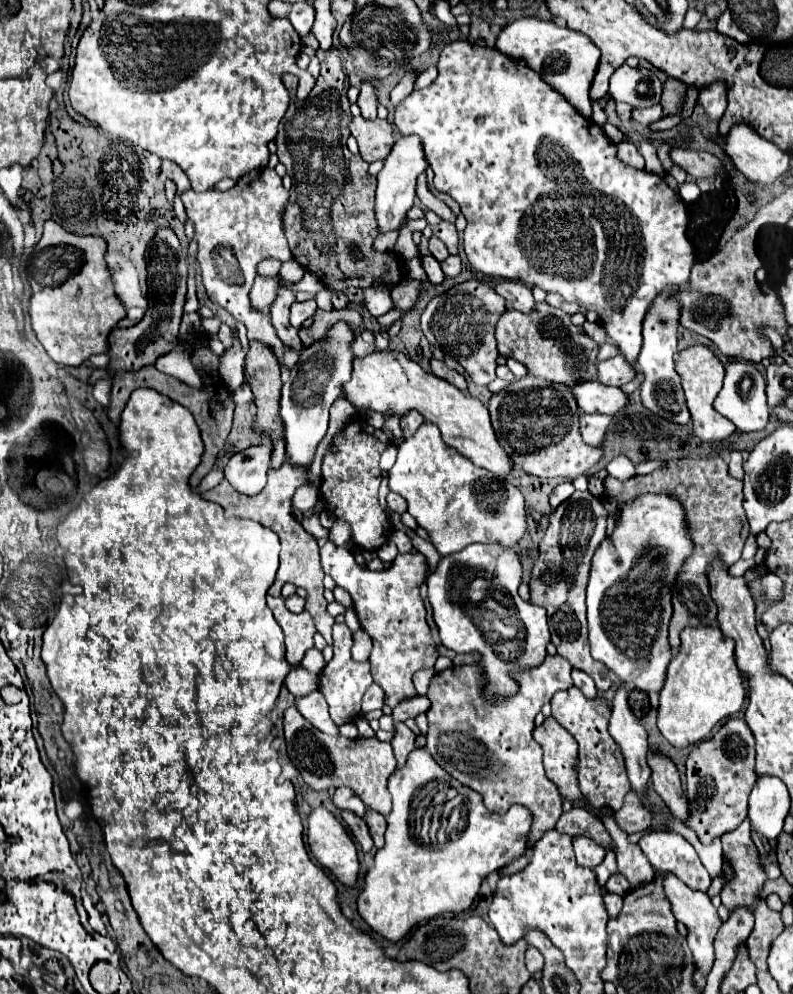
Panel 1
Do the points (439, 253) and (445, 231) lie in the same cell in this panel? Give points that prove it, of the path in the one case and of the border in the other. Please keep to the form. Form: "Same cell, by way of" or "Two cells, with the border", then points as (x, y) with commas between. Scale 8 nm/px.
Two cells, with the border (433, 236), (439, 237), (441, 239), (441, 242), (445, 243), (445, 246), (447, 247), (447, 250), (449, 251), (450, 255)

